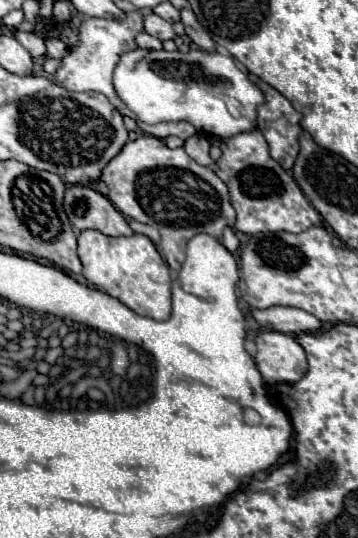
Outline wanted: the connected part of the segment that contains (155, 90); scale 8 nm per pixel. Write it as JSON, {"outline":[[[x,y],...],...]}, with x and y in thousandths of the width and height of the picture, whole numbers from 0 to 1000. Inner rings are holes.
{"outline":[[[531,89],[525,97],[464,97],[464,93],[374,93],[352,97],[318,130],[318,164],[341,190],[408,230],[436,227],[531,227],[553,249],[609,253],[631,260],[670,245],[704,245],[715,238],[715,201],[737,193],[737,175],[715,164],[709,149],[676,130],[648,104],[615,97],[570,97],[559,89]]]}

